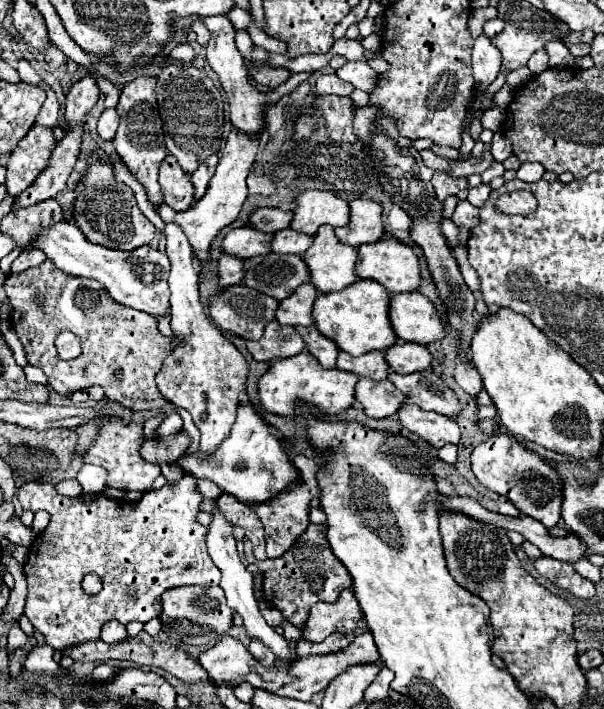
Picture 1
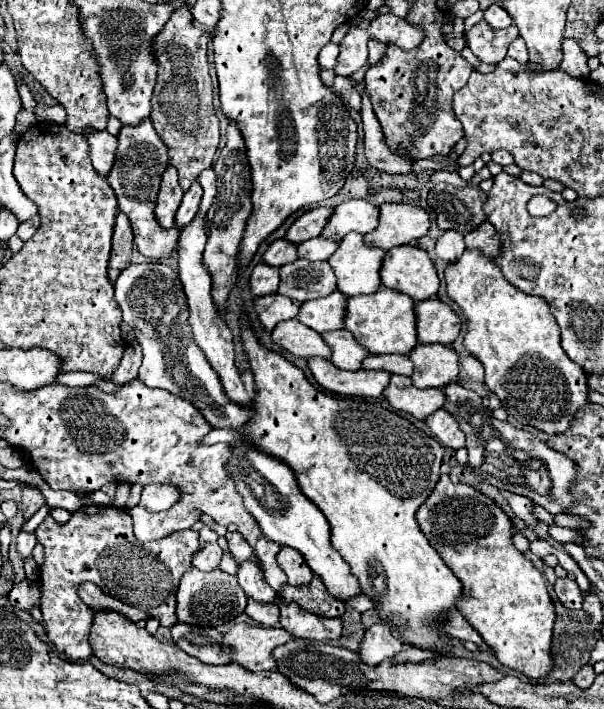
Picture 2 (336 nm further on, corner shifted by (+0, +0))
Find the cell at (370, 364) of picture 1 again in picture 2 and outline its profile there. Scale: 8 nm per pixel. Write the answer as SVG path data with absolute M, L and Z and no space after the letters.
M369 355L363 361L365 369L383 369L395 375L413 375L413 363L407 355Z

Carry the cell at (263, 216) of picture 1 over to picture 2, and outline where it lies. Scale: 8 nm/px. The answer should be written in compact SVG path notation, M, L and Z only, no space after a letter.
M317 207L317 209L311 209L307 211L305 215L301 215L293 225L291 229L287 231L287 239L295 245L307 241L307 239L313 239L313 237L319 237L327 225L327 221L331 219L333 215L333 209L331 207Z

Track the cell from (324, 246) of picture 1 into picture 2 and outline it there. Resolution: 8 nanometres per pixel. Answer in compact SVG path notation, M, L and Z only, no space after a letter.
M349 233L329 259L329 265L337 275L337 289L345 297L375 293L381 285L379 269L383 257L383 249L371 249L363 243L363 235Z

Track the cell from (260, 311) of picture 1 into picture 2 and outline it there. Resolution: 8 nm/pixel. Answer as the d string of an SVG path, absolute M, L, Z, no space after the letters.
M265 295L255 299L255 311L259 315L259 321L265 325L265 329L273 329L277 323L287 321L291 317L297 317L301 303L297 303L291 297L285 295Z

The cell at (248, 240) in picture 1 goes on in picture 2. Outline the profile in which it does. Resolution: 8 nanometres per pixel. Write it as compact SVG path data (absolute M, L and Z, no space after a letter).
M277 239L269 245L269 249L263 255L263 261L267 265L275 265L275 267L283 267L287 263L297 261L297 245L289 243L287 239Z

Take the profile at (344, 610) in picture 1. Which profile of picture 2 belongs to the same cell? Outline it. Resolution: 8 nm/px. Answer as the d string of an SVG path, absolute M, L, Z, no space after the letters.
M237 623L223 635L223 647L235 647L235 665L243 665L253 673L275 669L271 651L295 637L287 635L281 627L259 627Z

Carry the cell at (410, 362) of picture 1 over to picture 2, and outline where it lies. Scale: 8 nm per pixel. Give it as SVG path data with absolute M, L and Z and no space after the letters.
M417 345L409 353L411 361L415 363L413 385L417 389L427 387L445 387L457 381L459 375L459 361L457 353L447 345Z

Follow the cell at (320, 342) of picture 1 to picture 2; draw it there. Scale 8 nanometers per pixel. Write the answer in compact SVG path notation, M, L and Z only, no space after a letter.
M339 329L339 331L325 333L323 339L333 349L331 361L339 369L359 371L361 365L363 365L363 359L369 355L369 351L361 343L357 343L355 337L347 329Z

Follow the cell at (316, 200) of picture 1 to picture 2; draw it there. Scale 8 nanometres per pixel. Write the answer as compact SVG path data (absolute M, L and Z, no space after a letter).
M351 199L335 207L335 213L323 231L323 237L339 241L351 231L361 235L371 233L377 225L379 225L379 209L367 201Z

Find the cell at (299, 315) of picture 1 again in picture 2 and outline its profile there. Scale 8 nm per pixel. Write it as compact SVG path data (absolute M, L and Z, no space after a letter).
M333 291L323 299L305 301L299 309L297 319L317 333L327 333L345 327L345 309L347 297L339 291Z

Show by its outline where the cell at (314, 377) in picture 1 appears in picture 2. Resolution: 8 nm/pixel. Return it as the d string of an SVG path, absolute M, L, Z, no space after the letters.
M311 357L309 369L323 389L347 397L379 397L391 377L387 371L343 371L323 357Z

